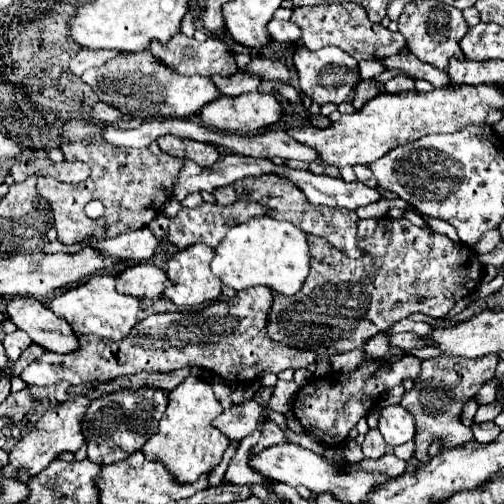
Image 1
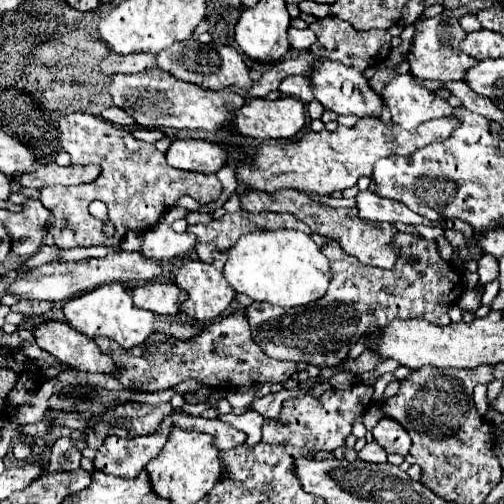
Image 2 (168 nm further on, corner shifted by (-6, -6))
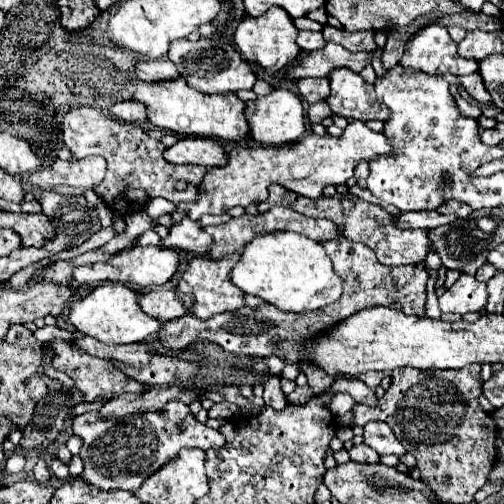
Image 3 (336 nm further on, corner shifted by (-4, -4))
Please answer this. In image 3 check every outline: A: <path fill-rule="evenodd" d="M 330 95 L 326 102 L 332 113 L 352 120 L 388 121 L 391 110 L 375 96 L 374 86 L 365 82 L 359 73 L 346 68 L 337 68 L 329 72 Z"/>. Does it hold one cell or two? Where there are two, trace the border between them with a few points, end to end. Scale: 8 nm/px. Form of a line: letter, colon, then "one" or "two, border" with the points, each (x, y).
A: one

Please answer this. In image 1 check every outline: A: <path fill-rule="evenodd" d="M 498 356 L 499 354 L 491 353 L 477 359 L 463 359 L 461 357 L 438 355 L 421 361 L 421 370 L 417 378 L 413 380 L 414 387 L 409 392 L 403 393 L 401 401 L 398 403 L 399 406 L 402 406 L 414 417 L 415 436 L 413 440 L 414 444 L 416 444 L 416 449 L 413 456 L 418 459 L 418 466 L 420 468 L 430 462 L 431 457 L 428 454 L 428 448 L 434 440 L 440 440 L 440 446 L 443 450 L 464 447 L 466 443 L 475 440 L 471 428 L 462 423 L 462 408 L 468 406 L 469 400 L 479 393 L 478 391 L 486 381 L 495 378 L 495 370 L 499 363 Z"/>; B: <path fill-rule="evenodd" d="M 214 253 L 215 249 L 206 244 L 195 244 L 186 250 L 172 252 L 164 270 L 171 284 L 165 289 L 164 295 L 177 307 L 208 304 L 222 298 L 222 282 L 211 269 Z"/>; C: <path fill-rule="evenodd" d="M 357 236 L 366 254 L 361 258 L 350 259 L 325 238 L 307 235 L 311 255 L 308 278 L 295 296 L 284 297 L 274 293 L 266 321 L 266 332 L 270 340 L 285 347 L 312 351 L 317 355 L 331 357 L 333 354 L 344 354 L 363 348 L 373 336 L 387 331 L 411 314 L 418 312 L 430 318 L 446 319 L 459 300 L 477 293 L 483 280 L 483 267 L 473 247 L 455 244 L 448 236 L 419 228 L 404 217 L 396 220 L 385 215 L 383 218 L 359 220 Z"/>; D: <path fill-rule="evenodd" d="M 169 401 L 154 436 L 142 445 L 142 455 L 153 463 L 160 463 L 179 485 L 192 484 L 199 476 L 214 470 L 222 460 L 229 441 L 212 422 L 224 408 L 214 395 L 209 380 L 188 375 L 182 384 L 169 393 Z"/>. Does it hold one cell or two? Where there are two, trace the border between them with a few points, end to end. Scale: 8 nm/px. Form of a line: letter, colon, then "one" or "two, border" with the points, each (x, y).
A: one
B: one
C: one
D: one

